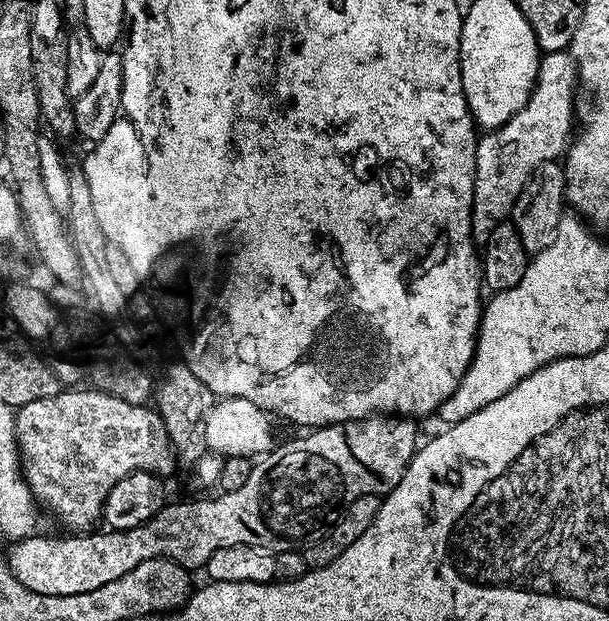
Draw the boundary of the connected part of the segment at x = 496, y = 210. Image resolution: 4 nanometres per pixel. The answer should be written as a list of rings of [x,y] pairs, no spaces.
[[[560,50],[545,54],[537,73],[537,83],[533,86],[533,95],[527,104],[523,104],[511,120],[478,137],[473,193],[474,235],[487,236],[498,222],[508,219],[529,177],[542,164],[560,159],[568,151],[575,130],[575,95],[578,90],[577,60],[572,53]]]

